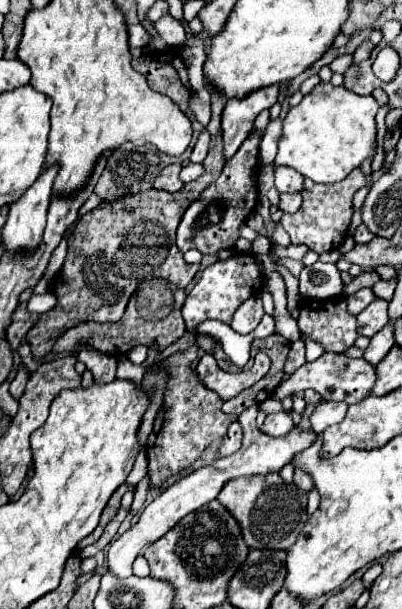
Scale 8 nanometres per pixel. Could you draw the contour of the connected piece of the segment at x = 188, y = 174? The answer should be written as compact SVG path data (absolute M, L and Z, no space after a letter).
M188 164L188 166L184 166L182 170L180 170L180 180L184 182L184 184L188 184L188 182L192 182L192 180L196 180L200 174L204 172L204 168L202 168L202 164Z

